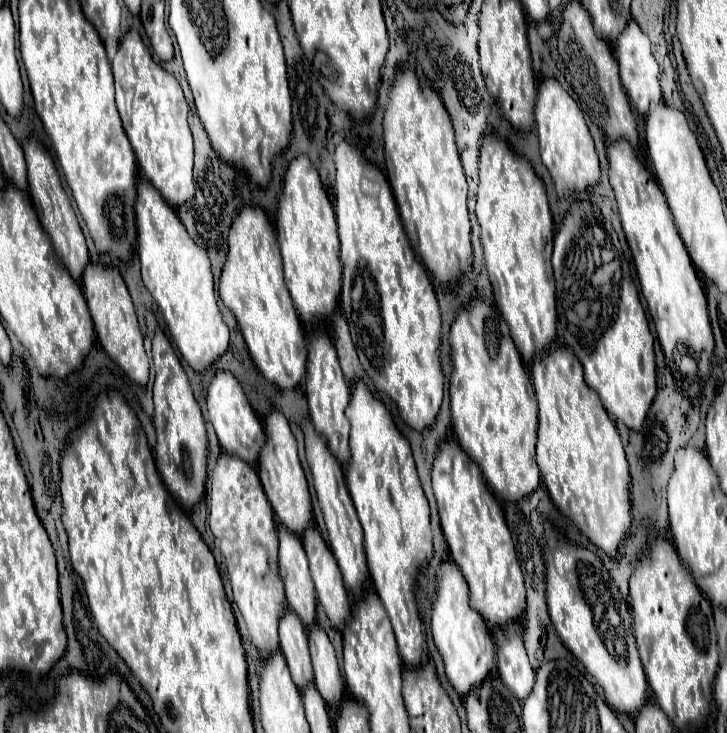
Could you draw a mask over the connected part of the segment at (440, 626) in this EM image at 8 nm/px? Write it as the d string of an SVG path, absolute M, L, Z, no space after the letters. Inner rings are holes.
M451 560L443 562L437 574L437 592L431 610L431 632L443 656L447 680L457 694L467 696L469 690L473 686L479 686L495 668L495 644L485 620L469 606L467 582Z

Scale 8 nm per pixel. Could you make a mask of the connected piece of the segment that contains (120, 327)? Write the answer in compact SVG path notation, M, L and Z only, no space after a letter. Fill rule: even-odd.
M89 264L83 274L83 294L95 324L97 338L105 350L105 354L139 386L145 386L149 380L149 360L143 348L143 336L137 324L135 308L129 296L129 290L119 274L119 270Z

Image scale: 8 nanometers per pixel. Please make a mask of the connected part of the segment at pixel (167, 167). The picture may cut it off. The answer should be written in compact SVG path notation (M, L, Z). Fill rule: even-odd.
M127 32L119 44L123 54L113 58L115 104L123 130L137 156L141 176L149 180L167 204L179 208L195 194L193 188L193 138L187 124L189 106L175 76L153 62L141 36Z

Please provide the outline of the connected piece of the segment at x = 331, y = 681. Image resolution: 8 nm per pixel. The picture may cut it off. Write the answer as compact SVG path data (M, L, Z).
M317 624L307 634L309 634L309 650L313 660L313 674L315 674L313 684L317 686L327 708L335 708L343 698L345 682L335 658L333 644L329 642L325 630L319 628Z

